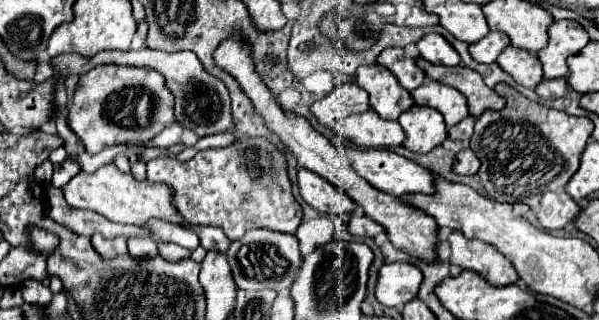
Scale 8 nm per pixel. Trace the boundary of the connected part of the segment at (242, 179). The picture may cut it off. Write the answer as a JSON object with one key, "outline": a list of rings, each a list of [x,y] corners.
{"outline":[[[242,137],[242,141],[230,147],[198,151],[190,161],[184,163],[176,161],[174,157],[158,157],[148,161],[148,179],[152,183],[166,183],[172,189],[172,201],[186,221],[200,225],[216,225],[224,229],[224,233],[232,241],[240,239],[250,229],[250,225],[268,227],[282,233],[296,233],[296,229],[302,223],[302,209],[300,203],[292,197],[290,181],[284,175],[288,173],[282,151],[278,151],[266,139],[252,139],[252,137]]]}

